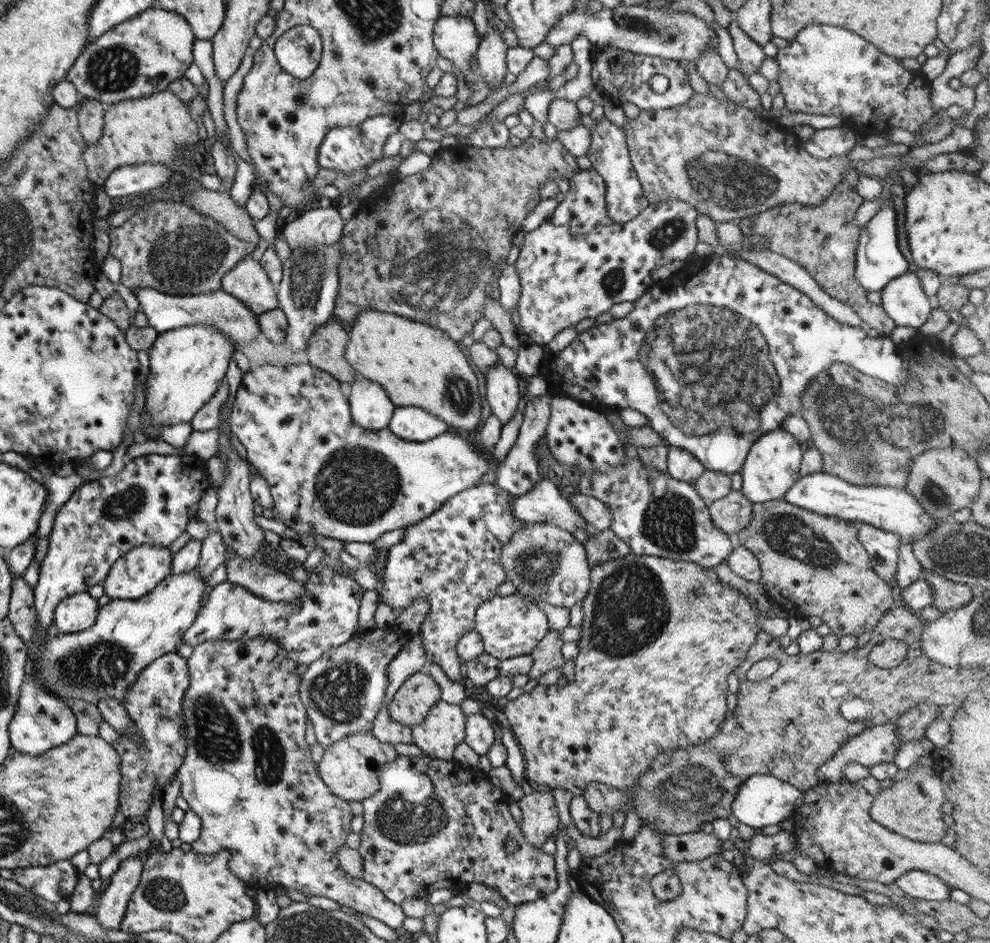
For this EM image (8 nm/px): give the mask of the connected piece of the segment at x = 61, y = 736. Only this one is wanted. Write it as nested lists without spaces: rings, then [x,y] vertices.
[[[26,660],[19,699],[17,699],[17,706],[8,726],[10,746],[15,751],[27,752],[27,754],[41,754],[41,752],[65,744],[77,734],[76,718],[70,707],[61,697],[47,691],[41,685],[38,676],[34,674],[35,672],[36,670],[31,667],[31,661]]]

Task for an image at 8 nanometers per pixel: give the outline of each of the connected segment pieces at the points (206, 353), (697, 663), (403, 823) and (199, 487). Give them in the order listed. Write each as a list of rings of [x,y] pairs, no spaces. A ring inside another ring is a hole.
[[[195,324],[195,326],[181,326],[158,333],[147,352],[149,366],[144,382],[145,401],[143,411],[146,413],[144,430],[153,428],[161,431],[170,425],[190,423],[195,413],[209,401],[224,378],[233,353],[233,342],[225,334],[215,330],[213,326]]]
[[[632,555],[605,561],[591,567],[590,585],[587,594],[580,602],[579,612],[582,613],[581,635],[577,639],[578,653],[572,661],[573,682],[561,687],[536,685],[528,692],[522,692],[515,699],[508,700],[503,706],[505,720],[511,727],[515,742],[521,750],[524,760],[524,770],[527,777],[539,786],[549,789],[560,788],[569,790],[573,796],[582,795],[586,784],[601,782],[619,790],[629,791],[631,804],[631,787],[639,782],[639,775],[647,771],[647,767],[655,765],[655,756],[658,752],[669,752],[675,747],[697,745],[718,732],[721,723],[726,718],[725,696],[728,690],[727,674],[736,672],[741,661],[747,656],[749,647],[756,638],[759,627],[757,619],[751,610],[746,597],[739,591],[719,581],[713,569],[704,568],[691,562],[676,561],[661,557],[645,557]]]
[[[421,754],[418,757],[395,755],[395,759],[385,763],[382,767],[379,767],[379,771],[377,771],[377,780],[379,780],[379,788],[377,791],[360,802],[363,808],[360,815],[361,818],[363,818],[363,825],[361,828],[359,845],[357,846],[356,851],[363,860],[360,880],[377,888],[377,890],[385,896],[386,900],[393,902],[395,905],[399,905],[405,898],[410,899],[415,896],[428,895],[433,890],[454,889],[457,888],[457,884],[473,882],[476,884],[483,884],[485,887],[495,890],[500,897],[511,906],[538,900],[555,891],[555,888],[557,887],[557,874],[553,862],[554,855],[545,854],[543,851],[533,848],[533,846],[525,840],[525,836],[521,834],[521,830],[519,830],[516,822],[513,821],[513,818],[509,813],[509,809],[507,809],[511,802],[511,798],[497,786],[494,786],[489,778],[478,776],[478,774],[473,774],[473,772],[461,772],[458,769],[458,765],[452,765],[448,760],[436,759],[435,757]],[[508,839],[512,839],[513,842],[517,844],[517,851],[511,853],[511,855],[501,850],[503,842]]]
[[[147,454],[132,459],[123,466],[123,470],[115,476],[102,477],[79,484],[75,492],[63,502],[55,512],[51,531],[48,535],[48,548],[38,566],[38,578],[32,587],[33,604],[35,606],[35,631],[33,642],[37,648],[43,648],[43,636],[53,622],[53,610],[59,600],[72,594],[87,592],[94,584],[99,584],[107,576],[109,568],[129,549],[141,544],[149,544],[158,548],[167,548],[182,532],[191,515],[197,514],[199,497],[207,489],[207,474],[192,471],[189,466],[189,455]]]

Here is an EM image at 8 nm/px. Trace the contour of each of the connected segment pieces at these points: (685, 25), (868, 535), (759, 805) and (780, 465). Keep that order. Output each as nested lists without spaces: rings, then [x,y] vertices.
[[[643,5],[616,6],[612,9],[595,6],[589,11],[578,11],[571,9],[569,13],[561,15],[561,19],[553,25],[543,38],[545,43],[558,47],[559,45],[569,45],[577,36],[585,36],[594,46],[613,46],[627,50],[635,55],[645,55],[657,57],[663,62],[673,61],[680,65],[685,65],[688,61],[696,63],[696,59],[707,47],[717,47],[717,36],[702,19],[690,12],[667,12],[661,8],[646,8]]]
[[[849,522],[857,527],[856,540],[866,551],[875,574],[894,589],[897,550],[901,540],[896,534],[885,532],[867,523]]]
[[[753,775],[738,786],[730,813],[741,824],[750,826],[752,829],[761,829],[789,818],[795,808],[800,806],[801,799],[803,799],[802,791],[791,784],[769,775]]]
[[[781,428],[763,434],[747,452],[741,475],[741,495],[751,504],[781,499],[783,494],[800,478],[798,469],[802,452],[795,438]]]

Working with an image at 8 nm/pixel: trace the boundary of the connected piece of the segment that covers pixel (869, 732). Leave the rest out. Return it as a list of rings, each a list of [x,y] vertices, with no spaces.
[[[893,721],[871,726],[853,736],[835,752],[829,760],[825,760],[817,769],[817,778],[827,782],[841,780],[841,769],[849,762],[857,762],[861,766],[870,767],[877,763],[892,761],[897,748],[901,744],[895,735],[897,727]]]

